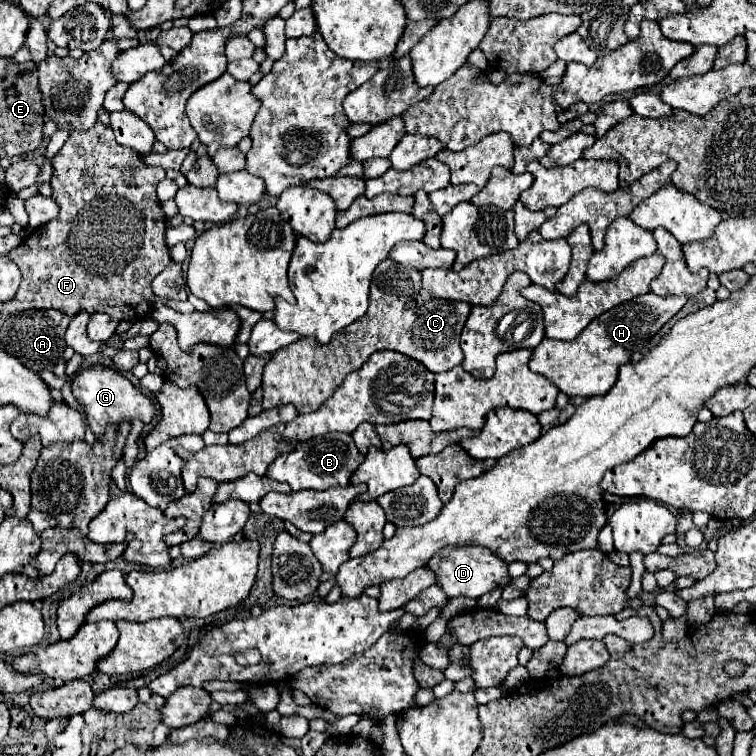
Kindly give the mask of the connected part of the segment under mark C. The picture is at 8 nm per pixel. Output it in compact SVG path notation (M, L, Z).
M385 259L373 273L369 295L373 299L361 319L335 333L327 345L315 343L313 337L301 337L293 345L273 353L263 371L263 409L293 403L299 413L317 411L351 371L359 369L371 353L383 349L403 353L423 363L431 373L443 373L461 365L463 351L459 347L459 335L471 305L463 301L433 299L421 307L417 305L407 309L403 305L403 291L417 291L419 283L421 273L417 269L409 269Z

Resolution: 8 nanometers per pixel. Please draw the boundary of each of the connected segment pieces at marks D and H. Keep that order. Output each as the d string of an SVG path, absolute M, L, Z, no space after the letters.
M445 547L427 563L427 567L437 575L437 585L449 597L473 597L479 599L481 595L493 591L497 585L507 587L511 577L507 575L507 563L501 563L497 555L485 551L483 547Z
M653 293L639 295L623 305L617 305L597 319L593 319L573 341L553 341L543 339L537 349L533 349L529 369L551 379L569 397L593 397L605 395L617 381L617 371L623 363L631 359L635 351L643 351L651 337L687 303L687 295L659 297Z

